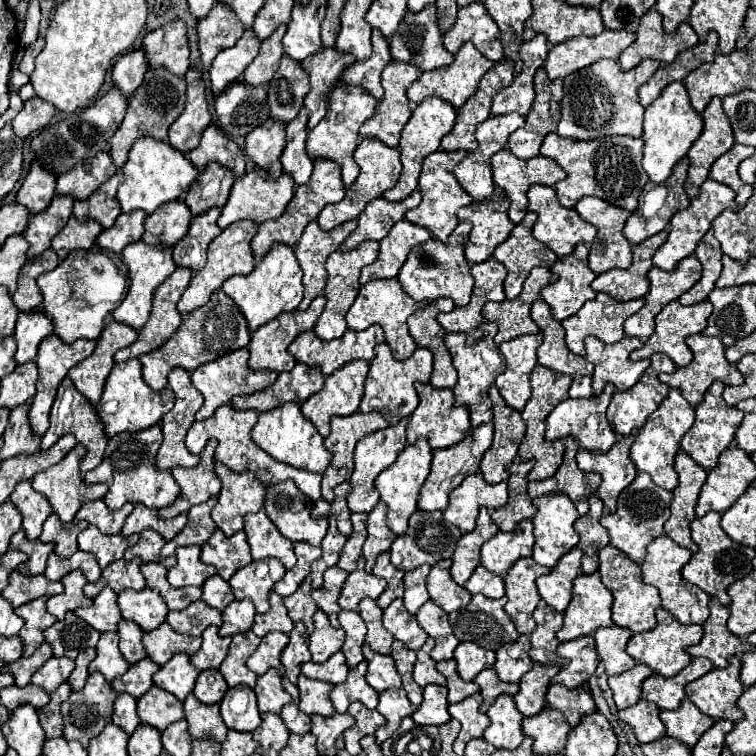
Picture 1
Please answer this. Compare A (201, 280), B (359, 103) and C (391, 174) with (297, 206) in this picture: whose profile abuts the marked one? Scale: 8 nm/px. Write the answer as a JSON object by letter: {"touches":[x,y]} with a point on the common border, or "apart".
{"A":{"touches":[251,241]},"B":{"touches":[337,164]},"C":{"touches":[331,203]}}

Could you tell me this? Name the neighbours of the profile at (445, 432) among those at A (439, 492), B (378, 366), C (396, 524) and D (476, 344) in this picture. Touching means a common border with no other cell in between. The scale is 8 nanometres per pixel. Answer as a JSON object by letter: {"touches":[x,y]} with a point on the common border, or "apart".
{"A":{"touches":[455,443]},"B":{"touches":[417,394]},"C":{"touches":[425,438]},"D":{"touches":[464,405]}}

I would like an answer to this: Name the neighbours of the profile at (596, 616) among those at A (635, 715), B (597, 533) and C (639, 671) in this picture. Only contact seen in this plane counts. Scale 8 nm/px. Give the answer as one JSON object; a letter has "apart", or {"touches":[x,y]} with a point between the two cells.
{"A":"apart","B":{"touches":[588,573]},"C":"apart"}

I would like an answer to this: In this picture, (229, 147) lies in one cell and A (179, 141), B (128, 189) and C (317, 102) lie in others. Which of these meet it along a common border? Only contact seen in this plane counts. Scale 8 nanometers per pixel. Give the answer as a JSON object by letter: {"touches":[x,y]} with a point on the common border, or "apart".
{"A":{"touches":[199,138]},"B":{"touches":[192,162]},"C":"apart"}

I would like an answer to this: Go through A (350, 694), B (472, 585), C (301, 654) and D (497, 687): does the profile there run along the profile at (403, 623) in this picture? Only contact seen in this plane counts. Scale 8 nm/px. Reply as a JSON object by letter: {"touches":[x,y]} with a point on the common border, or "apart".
{"A":"apart","B":"apart","C":"apart","D":"apart"}

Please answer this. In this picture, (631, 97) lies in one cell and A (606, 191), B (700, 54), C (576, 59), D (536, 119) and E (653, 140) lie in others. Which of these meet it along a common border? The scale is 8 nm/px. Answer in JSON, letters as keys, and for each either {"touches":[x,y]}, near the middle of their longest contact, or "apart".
{"A":{"touches":[597,137]},"B":{"touches":[642,84]},"C":{"touches":[591,64]},"D":{"touches":[560,104]},"E":{"touches":[642,122]}}

